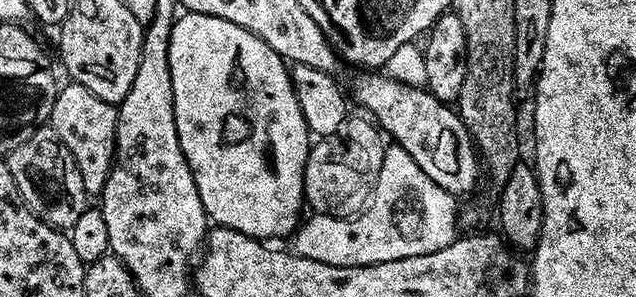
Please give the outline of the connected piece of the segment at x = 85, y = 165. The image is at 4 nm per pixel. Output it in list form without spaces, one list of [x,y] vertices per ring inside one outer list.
[[[66,83],[65,86],[63,84],[59,88],[56,99],[52,103],[48,128],[58,136],[60,143],[64,143],[64,147],[68,147],[68,151],[80,171],[80,179],[84,179],[84,191],[87,198],[97,198],[102,194],[106,186],[106,180],[114,162],[114,140],[116,139],[117,122],[118,105],[113,101],[105,101],[96,95],[92,95],[92,91],[88,91],[88,87],[84,87],[83,85]]]

